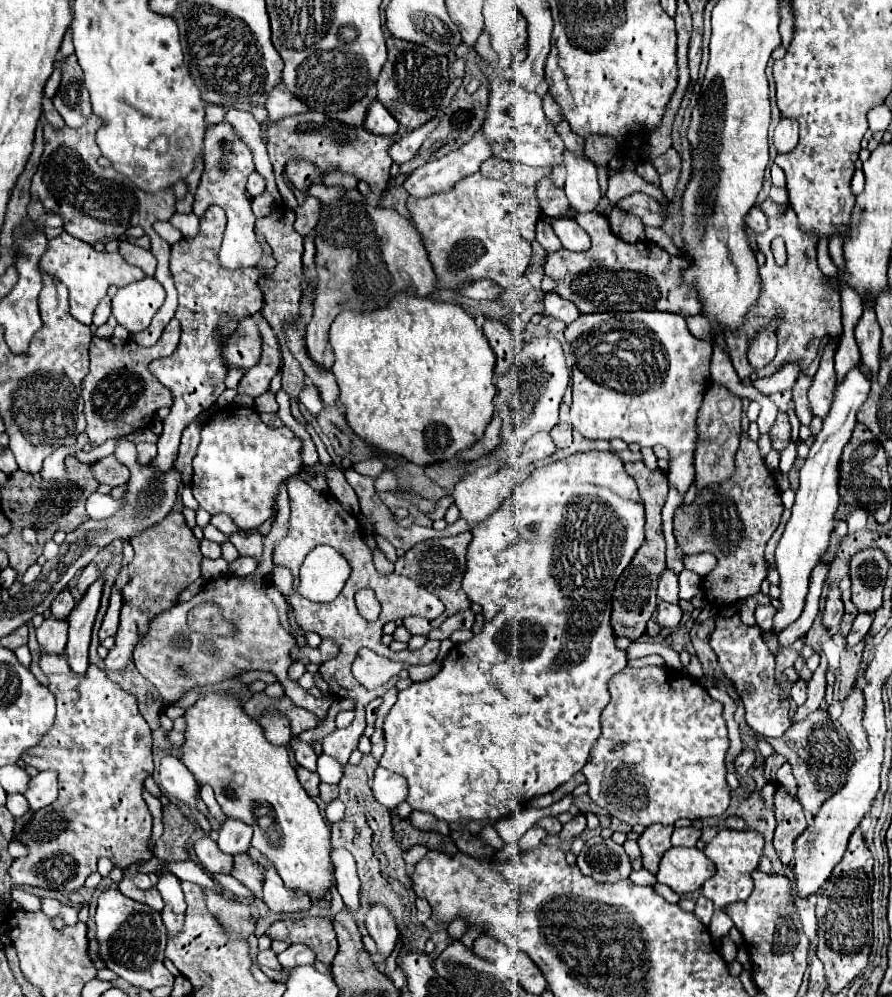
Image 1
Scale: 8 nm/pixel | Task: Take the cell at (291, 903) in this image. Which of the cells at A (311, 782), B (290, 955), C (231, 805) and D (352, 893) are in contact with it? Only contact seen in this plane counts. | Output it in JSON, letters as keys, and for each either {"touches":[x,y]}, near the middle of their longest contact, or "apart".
{"A":"apart","B":"apart","C":{"touches":[287,886]},"D":"apart"}

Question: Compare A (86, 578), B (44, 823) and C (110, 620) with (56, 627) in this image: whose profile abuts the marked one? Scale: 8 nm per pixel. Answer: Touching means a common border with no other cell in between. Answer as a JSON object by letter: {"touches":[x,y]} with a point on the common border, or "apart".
{"A":"apart","B":{"touches":[53,653]},"C":"apart"}

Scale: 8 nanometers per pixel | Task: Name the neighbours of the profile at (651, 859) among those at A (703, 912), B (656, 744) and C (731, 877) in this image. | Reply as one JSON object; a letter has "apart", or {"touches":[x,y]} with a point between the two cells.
{"A":"apart","B":{"touches":[660,824]},"C":"apart"}

